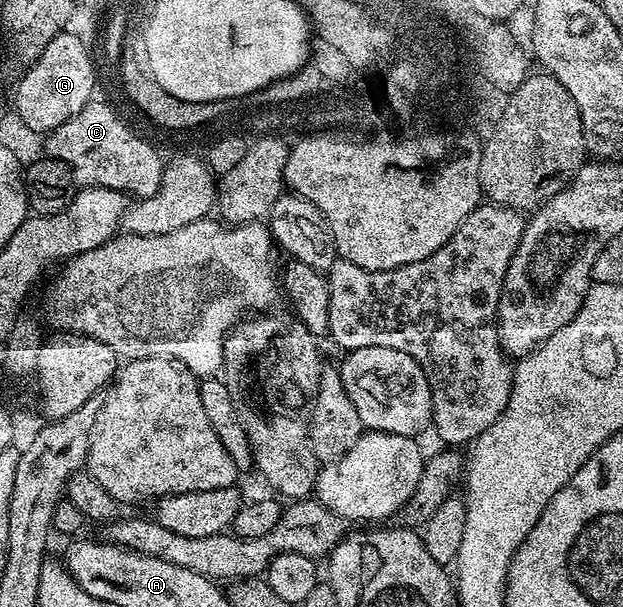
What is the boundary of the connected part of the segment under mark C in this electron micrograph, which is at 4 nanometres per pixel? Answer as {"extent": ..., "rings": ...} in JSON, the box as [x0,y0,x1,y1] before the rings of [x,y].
{"extent":[43,100,165,198],"rings":[[[99,100],[89,102],[74,116],[70,116],[66,124],[58,124],[58,128],[48,131],[43,142],[43,153],[49,158],[67,162],[81,187],[106,187],[144,198],[153,195],[161,184],[165,163],[157,150]]]}

